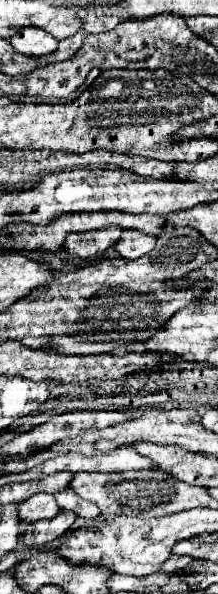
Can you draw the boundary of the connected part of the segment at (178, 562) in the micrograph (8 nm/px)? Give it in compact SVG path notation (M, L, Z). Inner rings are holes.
M169 555L169 559L163 563L163 567L161 567L161 571L165 571L165 573L179 573L185 565L189 565L193 559L189 559L189 557L185 557L185 555Z

